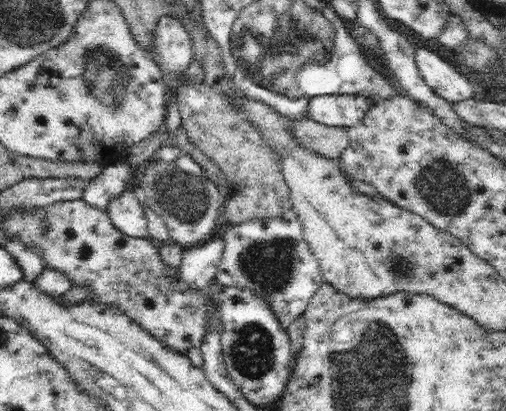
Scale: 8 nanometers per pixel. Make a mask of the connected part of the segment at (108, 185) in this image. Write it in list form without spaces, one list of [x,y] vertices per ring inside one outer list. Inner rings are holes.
[[[127,163],[108,165],[98,176],[90,179],[82,192],[82,199],[90,206],[107,210],[110,200],[126,190],[131,176],[133,171]]]

